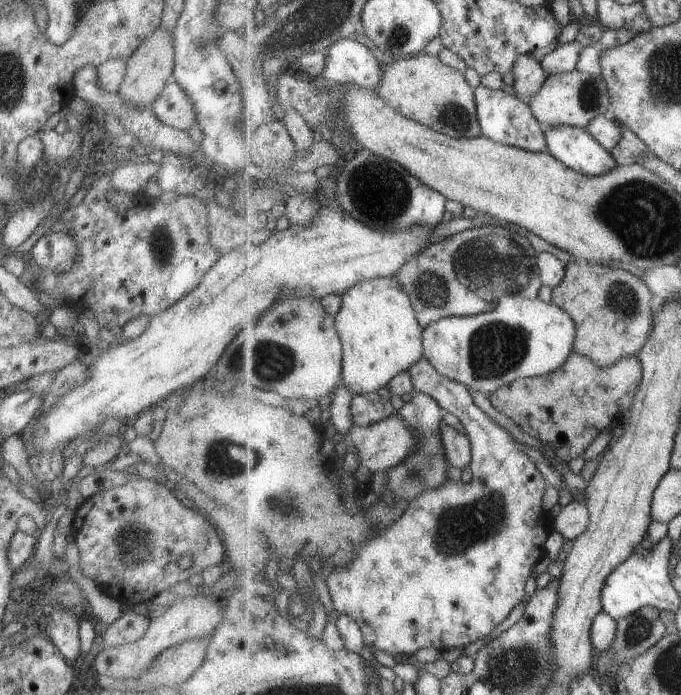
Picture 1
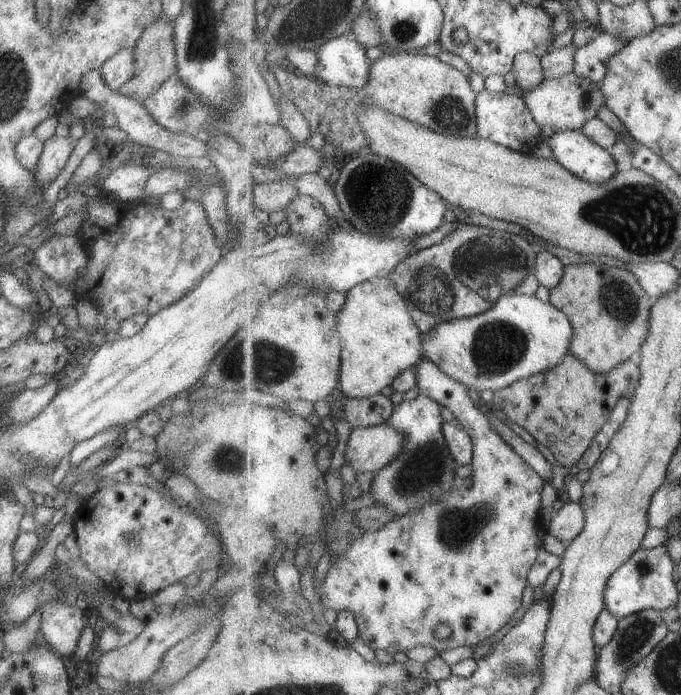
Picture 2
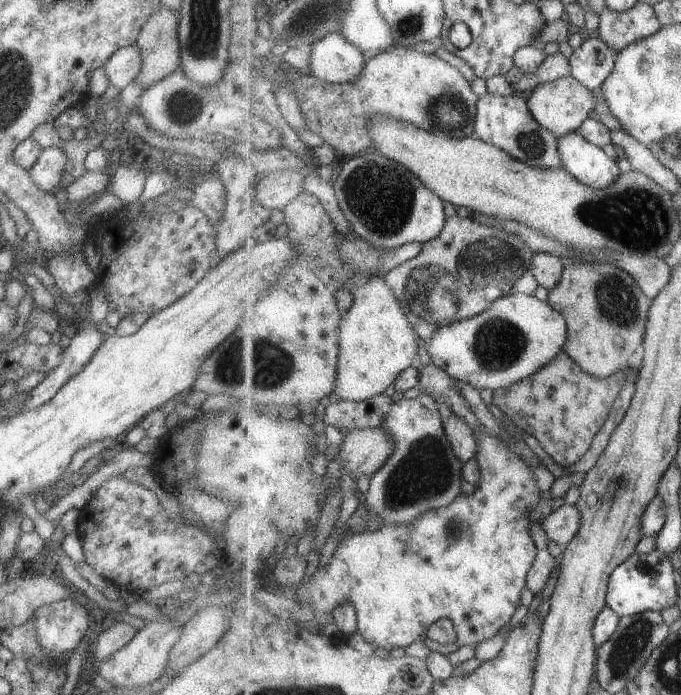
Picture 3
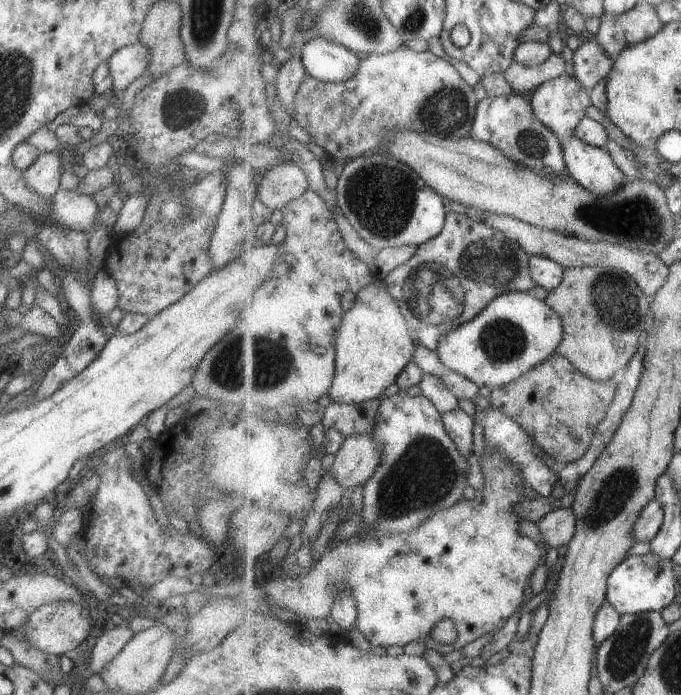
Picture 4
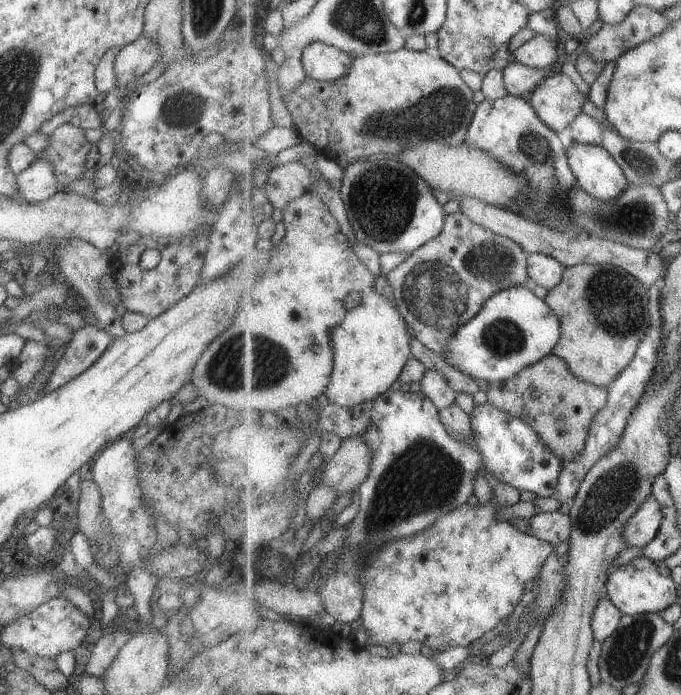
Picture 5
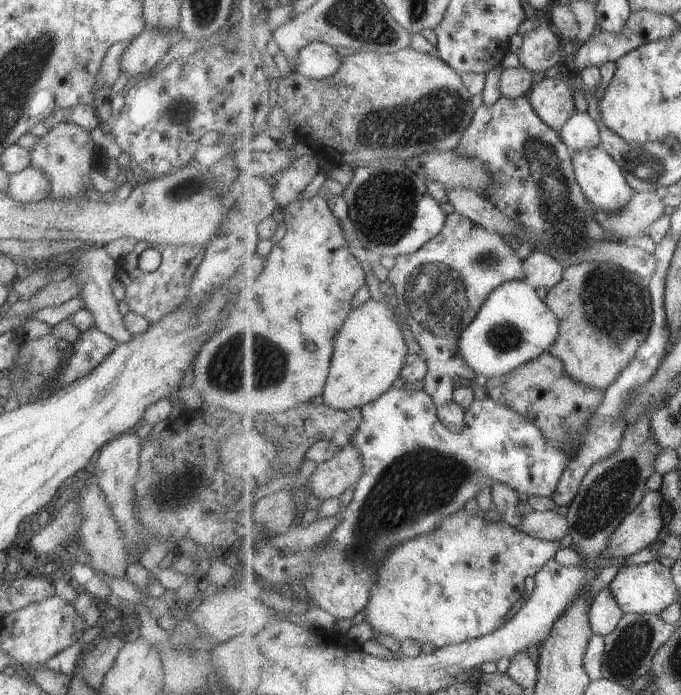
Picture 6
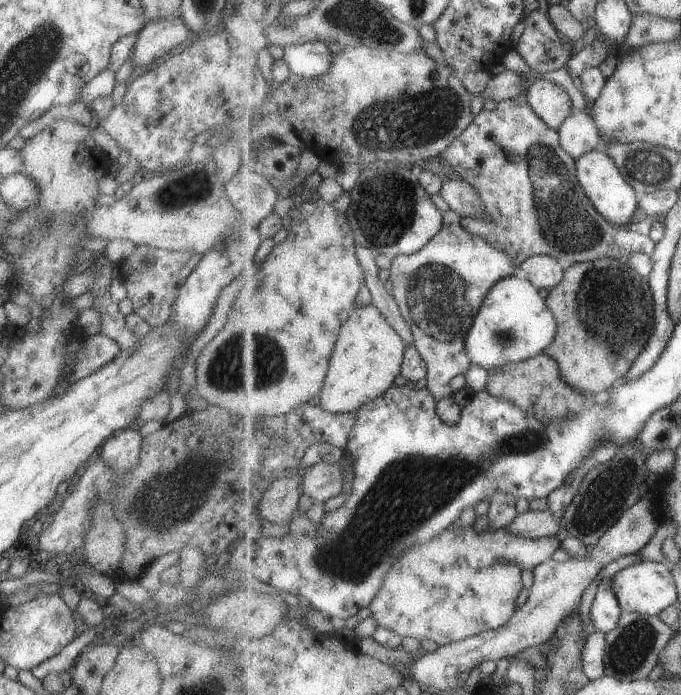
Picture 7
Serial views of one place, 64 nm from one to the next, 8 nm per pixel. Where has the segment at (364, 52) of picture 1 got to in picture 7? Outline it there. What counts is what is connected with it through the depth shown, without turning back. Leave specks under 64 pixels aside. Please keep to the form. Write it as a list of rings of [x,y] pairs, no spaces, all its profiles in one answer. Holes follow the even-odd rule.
[[[325,41],[306,42],[284,48],[284,58],[291,66],[293,75],[303,78],[319,78],[331,70],[333,53]]]

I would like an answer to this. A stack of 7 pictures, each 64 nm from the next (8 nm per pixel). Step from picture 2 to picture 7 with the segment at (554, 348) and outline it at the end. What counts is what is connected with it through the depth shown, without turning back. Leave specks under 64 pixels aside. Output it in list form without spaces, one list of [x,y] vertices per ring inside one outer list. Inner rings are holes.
[[[510,276],[495,284],[467,334],[467,352],[471,362],[485,371],[498,371],[510,364],[522,363],[545,352],[558,334],[554,312],[541,298],[539,289],[528,280]]]

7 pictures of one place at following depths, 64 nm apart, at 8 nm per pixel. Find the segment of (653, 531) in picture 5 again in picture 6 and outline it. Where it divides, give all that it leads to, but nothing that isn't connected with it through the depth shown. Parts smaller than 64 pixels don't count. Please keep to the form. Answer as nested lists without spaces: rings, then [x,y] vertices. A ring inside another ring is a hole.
[[[649,491],[643,502],[631,512],[629,516],[623,521],[623,524],[617,528],[615,534],[611,536],[609,544],[607,544],[607,550],[603,552],[604,558],[619,558],[623,556],[625,559],[644,548],[647,548],[657,541],[660,533],[663,531],[665,521],[662,515],[662,506],[664,496],[662,491]]]

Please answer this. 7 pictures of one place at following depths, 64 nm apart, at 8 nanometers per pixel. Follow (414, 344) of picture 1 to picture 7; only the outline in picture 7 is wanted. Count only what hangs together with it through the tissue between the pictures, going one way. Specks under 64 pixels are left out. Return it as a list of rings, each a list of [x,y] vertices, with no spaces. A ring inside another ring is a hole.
[[[375,305],[356,308],[339,333],[330,367],[319,396],[320,405],[333,413],[353,413],[385,394],[402,374],[405,340]]]

